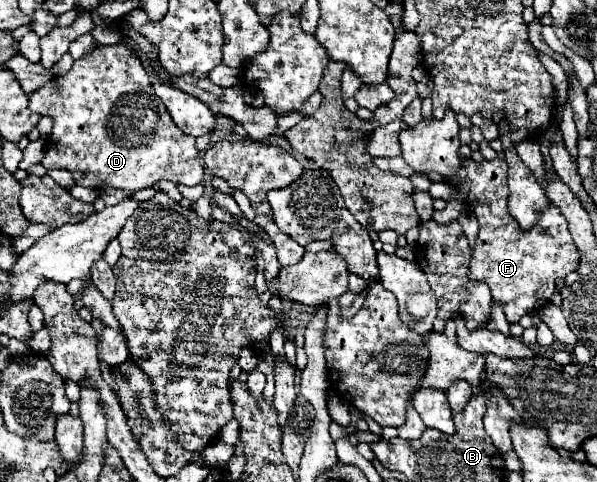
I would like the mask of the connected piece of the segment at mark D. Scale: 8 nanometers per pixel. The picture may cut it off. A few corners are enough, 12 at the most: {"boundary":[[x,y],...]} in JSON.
{"boundary":[[97,45],[31,93],[41,165],[81,187],[199,185],[127,45]]}

